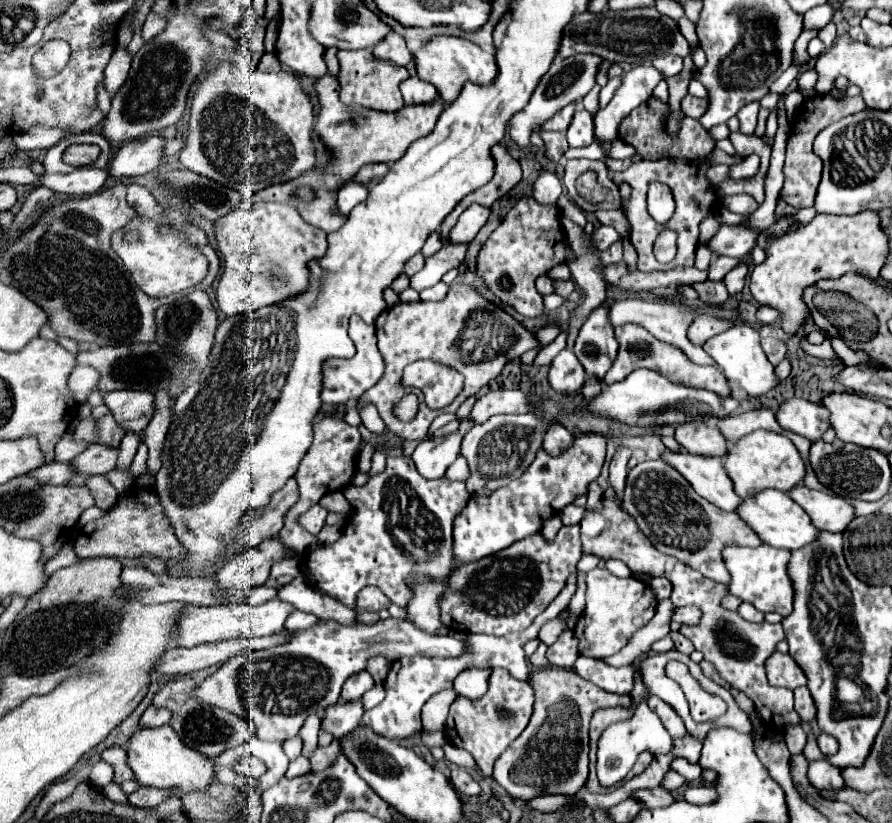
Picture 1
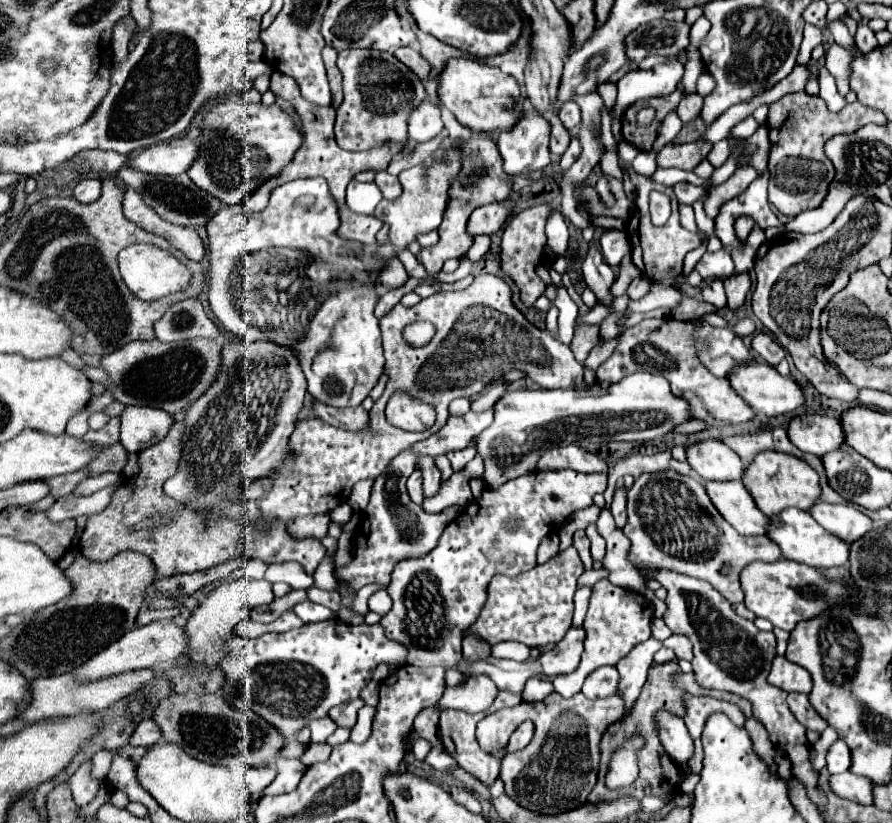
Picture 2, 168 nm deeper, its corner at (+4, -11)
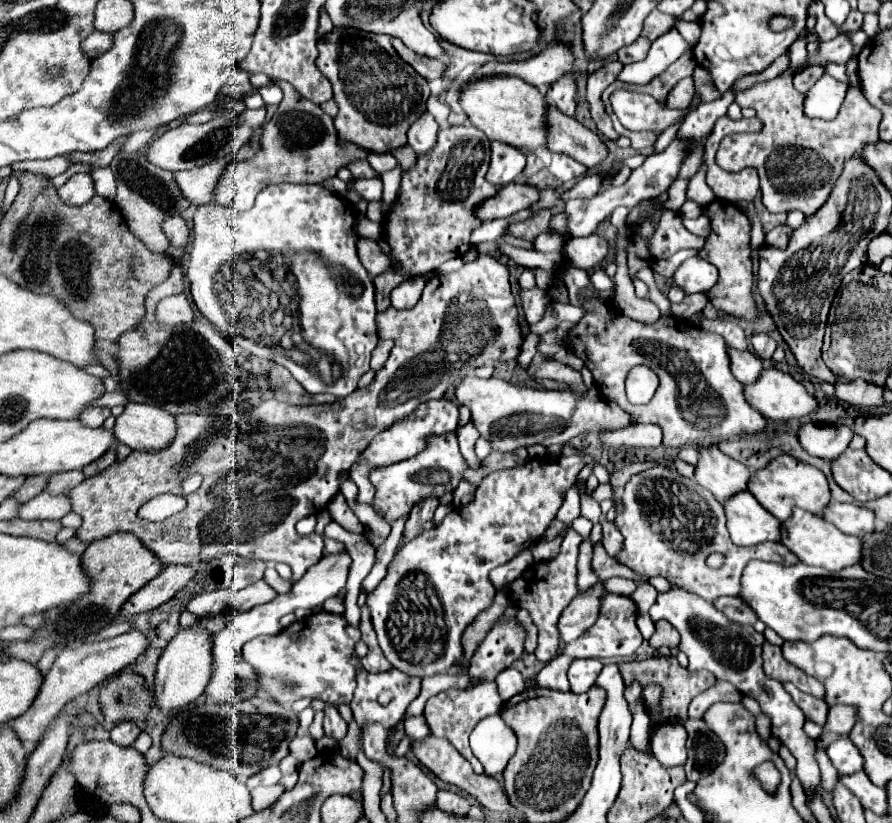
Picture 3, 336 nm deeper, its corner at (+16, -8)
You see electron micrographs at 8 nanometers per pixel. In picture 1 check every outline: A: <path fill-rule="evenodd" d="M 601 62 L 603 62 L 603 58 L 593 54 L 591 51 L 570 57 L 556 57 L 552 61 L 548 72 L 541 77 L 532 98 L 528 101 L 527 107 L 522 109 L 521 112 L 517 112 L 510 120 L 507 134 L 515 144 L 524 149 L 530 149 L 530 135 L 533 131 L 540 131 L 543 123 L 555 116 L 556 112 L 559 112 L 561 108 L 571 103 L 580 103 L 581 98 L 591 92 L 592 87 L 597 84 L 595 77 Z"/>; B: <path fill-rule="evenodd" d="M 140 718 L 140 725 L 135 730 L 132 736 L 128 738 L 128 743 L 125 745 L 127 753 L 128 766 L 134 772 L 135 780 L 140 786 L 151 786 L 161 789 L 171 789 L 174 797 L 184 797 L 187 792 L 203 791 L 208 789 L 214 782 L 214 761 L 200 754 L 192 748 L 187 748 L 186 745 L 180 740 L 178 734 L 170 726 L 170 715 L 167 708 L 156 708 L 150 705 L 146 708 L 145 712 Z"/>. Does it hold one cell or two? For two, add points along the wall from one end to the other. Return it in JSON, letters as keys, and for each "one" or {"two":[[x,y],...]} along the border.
{"A":"one","B":{"two":[[168,724],[164,723],[156,727],[139,727]]}}

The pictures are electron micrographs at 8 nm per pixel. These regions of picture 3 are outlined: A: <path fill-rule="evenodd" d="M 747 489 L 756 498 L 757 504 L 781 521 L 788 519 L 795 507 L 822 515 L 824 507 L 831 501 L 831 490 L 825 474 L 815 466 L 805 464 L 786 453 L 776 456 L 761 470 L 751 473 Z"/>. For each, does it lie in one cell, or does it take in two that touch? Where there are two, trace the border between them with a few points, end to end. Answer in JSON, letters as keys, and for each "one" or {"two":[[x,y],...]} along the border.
{"A":"one"}

